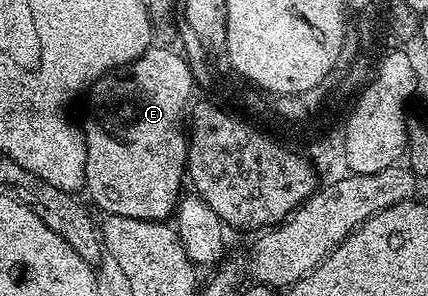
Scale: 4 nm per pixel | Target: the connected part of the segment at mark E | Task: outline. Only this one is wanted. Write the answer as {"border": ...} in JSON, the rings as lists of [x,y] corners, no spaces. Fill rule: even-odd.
{"border":[[[168,45],[149,46],[128,66],[117,67],[96,80],[87,92],[92,116],[82,126],[86,145],[84,187],[108,215],[164,221],[175,212],[182,196],[180,186],[186,183],[188,166],[186,112],[190,107],[188,98],[192,95],[192,71],[187,61],[172,50],[176,49]]]}

